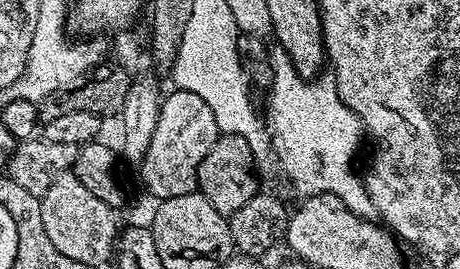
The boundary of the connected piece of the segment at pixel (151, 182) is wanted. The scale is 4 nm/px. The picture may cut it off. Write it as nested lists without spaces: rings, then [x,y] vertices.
[[[177,90],[171,93],[162,101],[156,134],[152,134],[152,146],[148,146],[148,154],[144,154],[140,165],[142,180],[158,202],[198,191],[200,162],[204,162],[208,150],[212,150],[220,135],[216,114],[212,114],[212,106],[208,106],[204,98]]]

